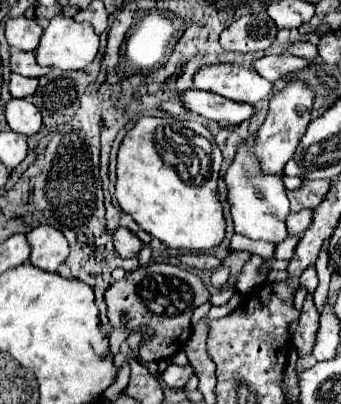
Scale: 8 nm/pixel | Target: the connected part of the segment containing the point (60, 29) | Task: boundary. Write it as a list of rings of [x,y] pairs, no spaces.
[[[54,16],[46,26],[36,60],[42,66],[62,70],[82,70],[98,54],[98,34],[88,22],[76,22],[68,16]]]

